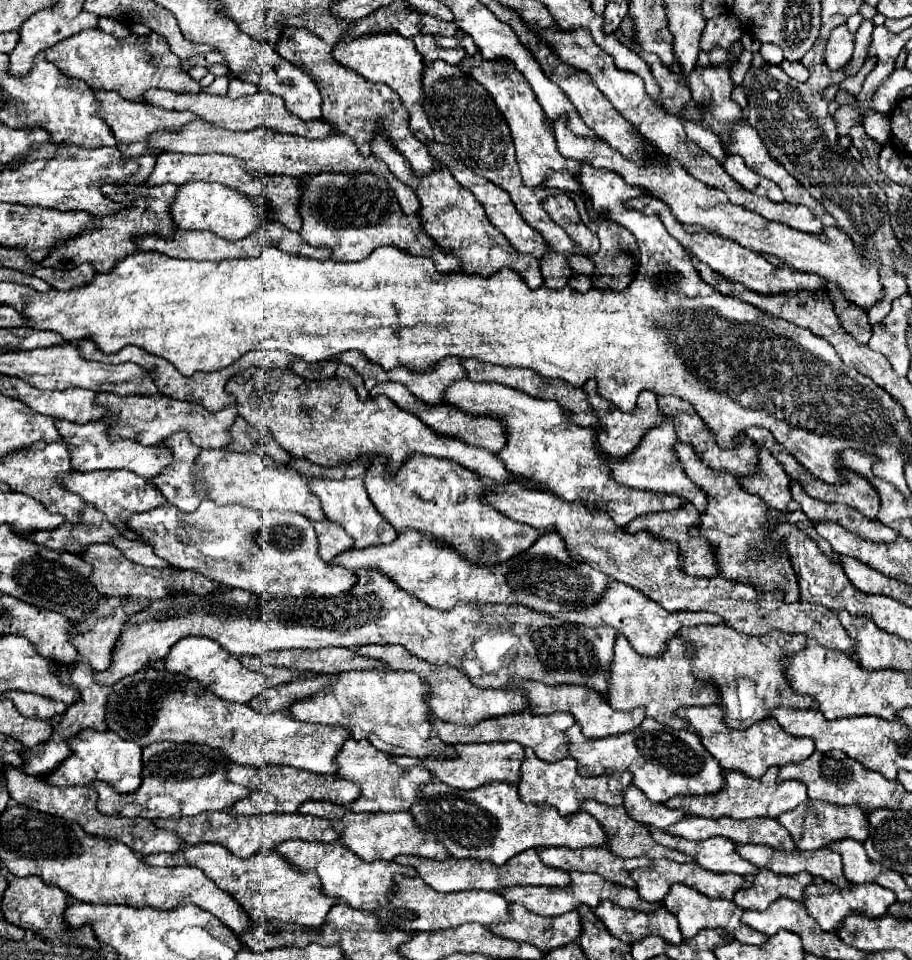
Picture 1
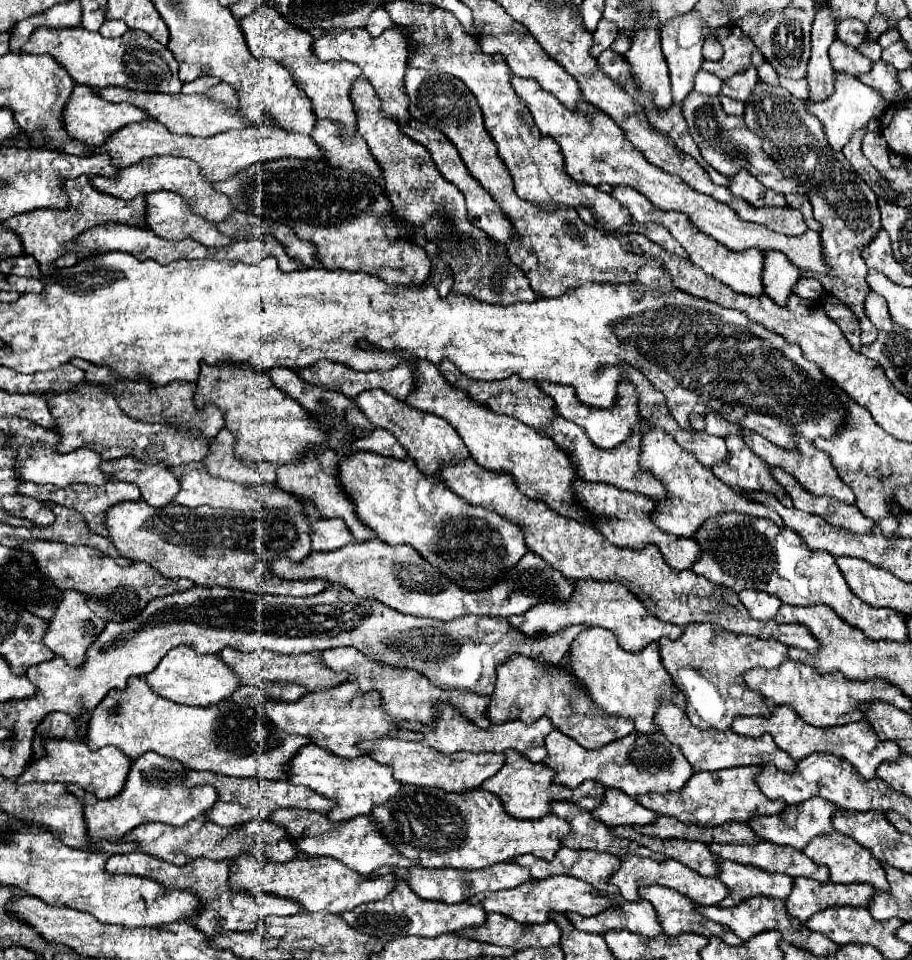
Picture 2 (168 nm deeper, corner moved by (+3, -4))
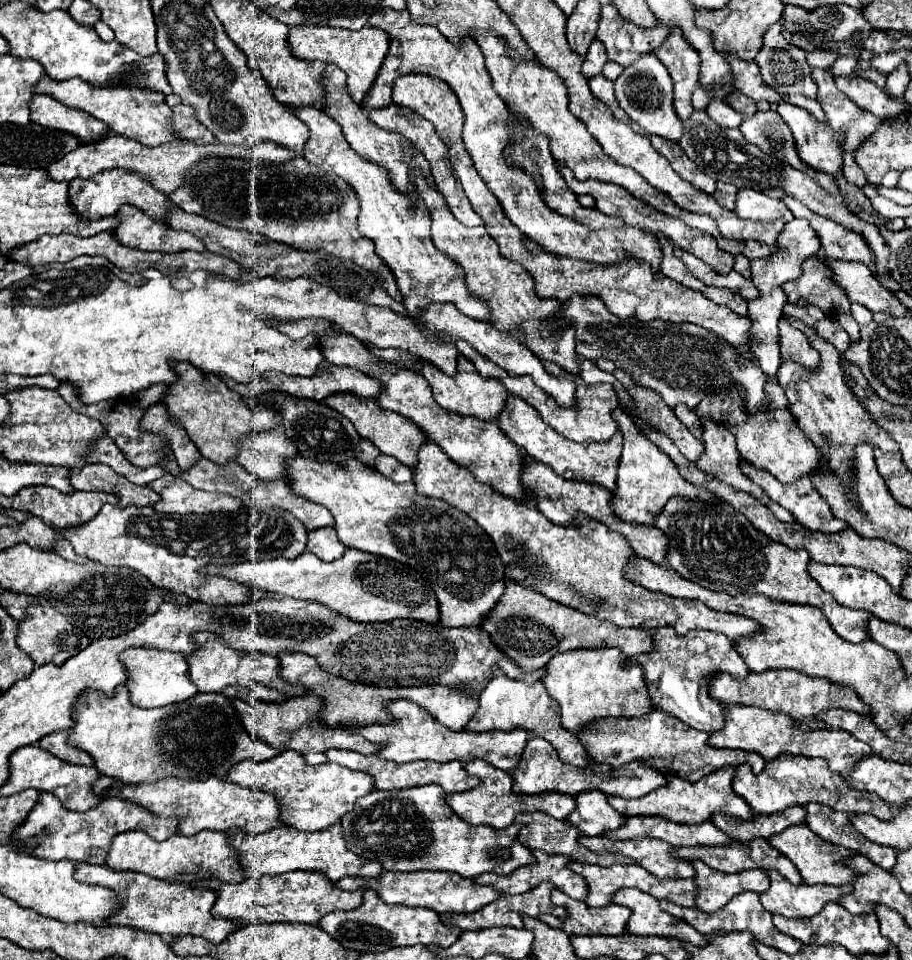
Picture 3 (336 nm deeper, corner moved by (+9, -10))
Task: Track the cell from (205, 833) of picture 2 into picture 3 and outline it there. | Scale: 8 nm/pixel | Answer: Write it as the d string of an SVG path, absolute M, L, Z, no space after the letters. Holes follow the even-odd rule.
M131 831L131 833L119 833L111 841L111 849L107 853L105 865L111 867L113 871L129 869L129 871L145 873L149 877L157 877L161 881L175 881L175 883L191 883L199 879L201 875L207 875L207 871L213 877L227 881L227 877L231 879L231 857L233 855L235 853L233 853L233 847L229 845L229 837L217 831L201 831L191 837L171 835L171 839L165 839L163 843L153 841L143 831Z

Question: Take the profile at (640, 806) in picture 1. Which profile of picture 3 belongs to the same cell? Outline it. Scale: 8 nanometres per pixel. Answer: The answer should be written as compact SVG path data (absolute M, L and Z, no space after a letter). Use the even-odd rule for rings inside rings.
M583 791L575 797L575 811L567 817L567 823L579 829L581 835L601 835L603 831L617 829L625 823L625 817L617 813L601 791Z

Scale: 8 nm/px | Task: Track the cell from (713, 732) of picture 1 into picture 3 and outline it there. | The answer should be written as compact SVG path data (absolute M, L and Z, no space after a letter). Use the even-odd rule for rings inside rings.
M651 711L641 717L633 718L606 718L587 723L577 731L579 741L587 749L587 757L593 763L607 763L611 767L623 767L631 761L643 761L651 763L651 759L663 759L663 767L667 767L671 773L677 773L689 781L697 781L703 775L723 767L723 765L737 765L747 763L755 773L763 771L765 761L757 753L747 753L741 749L717 749L707 743L709 735L703 731L695 731L691 727L685 727L679 719L673 715L667 715L663 711Z

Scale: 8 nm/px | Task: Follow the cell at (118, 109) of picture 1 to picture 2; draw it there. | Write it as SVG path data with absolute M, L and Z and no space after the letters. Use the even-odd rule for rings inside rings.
M75 85L73 95L69 97L69 103L67 103L65 113L63 113L65 129L75 139L85 141L85 143L89 143L93 147L105 145L105 141L113 133L117 133L119 129L123 129L125 125L131 125L131 123L137 123L137 121L145 121L145 119L151 119L151 117L149 117L149 113L143 113L143 109L139 109L135 105L129 105L129 103L111 103L111 101L105 101L89 85Z

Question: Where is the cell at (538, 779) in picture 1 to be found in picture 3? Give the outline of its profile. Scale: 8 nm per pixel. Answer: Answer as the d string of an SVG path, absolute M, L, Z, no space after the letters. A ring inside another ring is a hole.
M475 759L471 763L463 763L465 771L469 775L475 775L479 779L479 785L475 789L463 791L463 793L451 793L447 795L447 805L457 813L457 817L461 817L463 821L471 823L471 825L489 825L495 829L505 829L507 825L513 823L515 815L523 813L523 811L541 811L547 813L555 819L567 819L567 815L575 809L575 799L571 795L563 795L563 793L543 793L543 795L515 795L511 789L511 775L507 771L495 769L489 763Z

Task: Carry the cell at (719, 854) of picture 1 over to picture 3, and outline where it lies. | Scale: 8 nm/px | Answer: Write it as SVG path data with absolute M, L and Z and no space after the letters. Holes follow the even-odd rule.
M579 837L579 843L593 853L621 853L633 859L637 865L647 869L659 879L675 877L693 877L695 871L685 859L675 859L671 855L671 845L661 839L631 839L631 841L613 841L605 837Z

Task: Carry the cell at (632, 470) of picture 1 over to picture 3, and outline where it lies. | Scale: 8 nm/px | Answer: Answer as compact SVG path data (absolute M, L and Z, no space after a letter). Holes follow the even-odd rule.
M509 395L507 407L499 413L499 419L495 419L499 429L507 431L507 437L523 449L527 455L547 463L553 467L553 471L565 479L573 481L585 481L585 483L597 483L611 491L615 491L615 479L617 479L617 467L619 467L619 455L623 445L623 433L617 431L607 443L575 443L571 439L563 439L557 431L553 431L549 425L543 423L539 413L527 405L523 399Z

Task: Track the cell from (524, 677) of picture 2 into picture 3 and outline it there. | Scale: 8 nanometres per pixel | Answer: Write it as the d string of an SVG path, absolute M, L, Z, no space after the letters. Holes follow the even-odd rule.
M501 671L493 675L489 685L479 695L479 709L471 717L471 721L465 725L467 731L491 731L491 729L523 729L527 733L533 733L537 737L543 737L549 741L557 753L559 759L565 763L571 763L575 767L587 767L589 759L585 753L583 743L579 743L577 735L563 729L559 723L559 705L547 695L547 689L543 687L543 681L537 681L533 685L527 685L517 679L507 679Z

